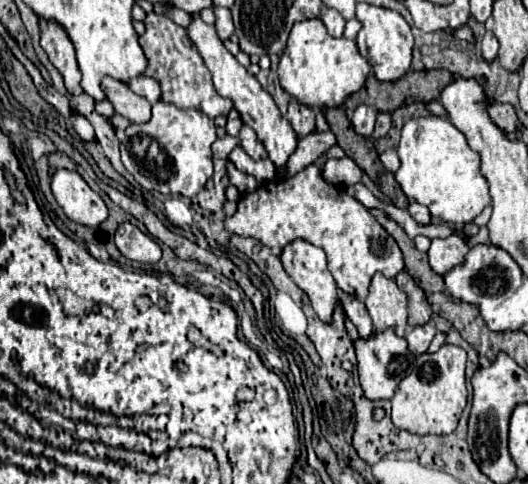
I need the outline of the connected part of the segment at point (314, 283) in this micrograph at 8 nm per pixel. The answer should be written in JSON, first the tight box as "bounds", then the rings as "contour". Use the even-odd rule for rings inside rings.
{"bounds":[280,240,338,322],"contour":[[[296,240],[284,246],[280,260],[288,276],[296,282],[296,286],[308,294],[312,308],[320,316],[320,320],[328,322],[334,304],[338,302],[338,294],[336,282],[330,270],[326,268],[324,250],[312,246],[310,242]]]}

